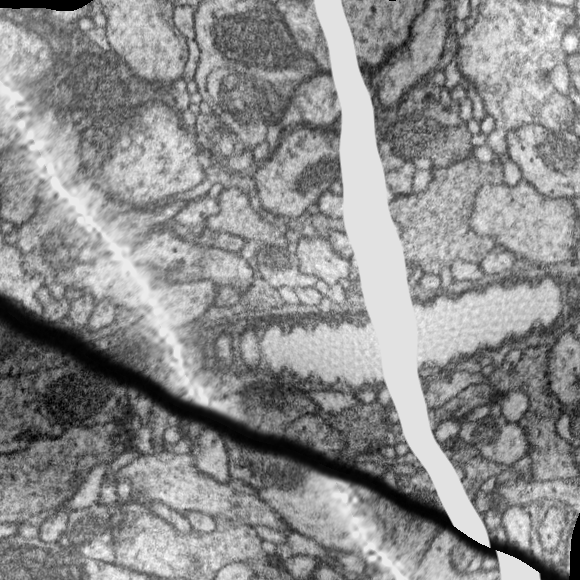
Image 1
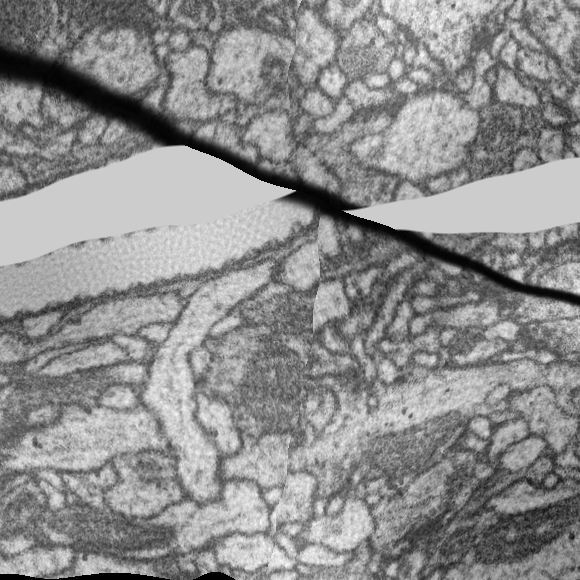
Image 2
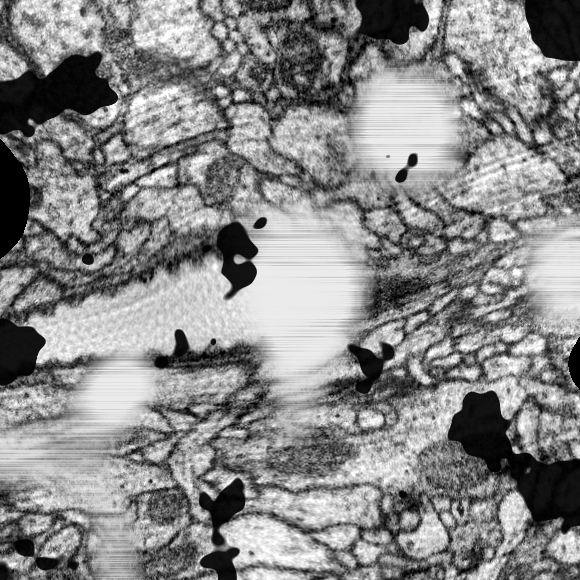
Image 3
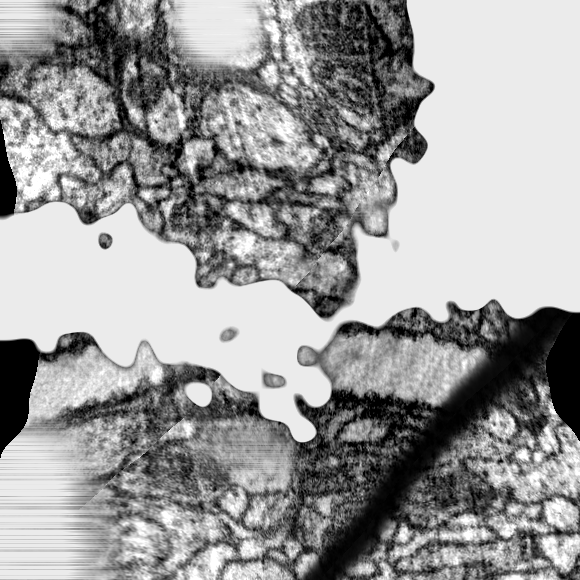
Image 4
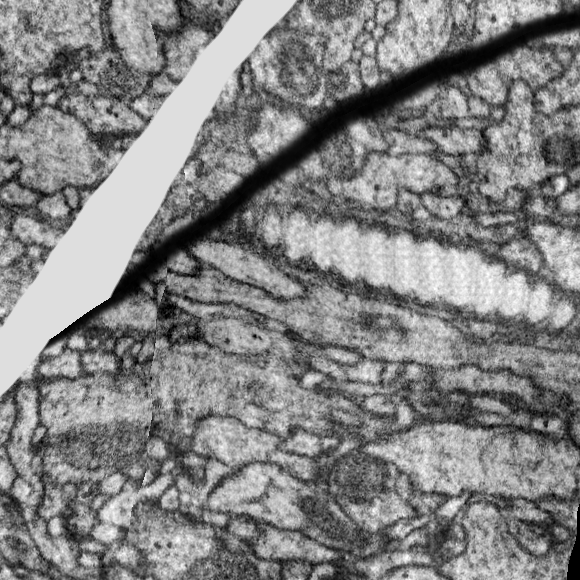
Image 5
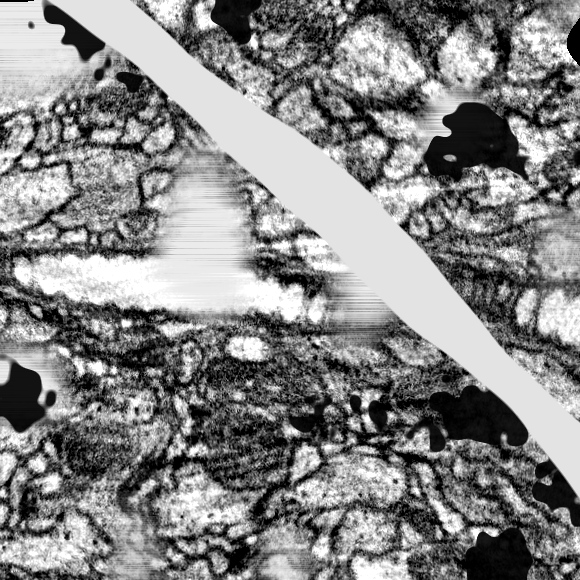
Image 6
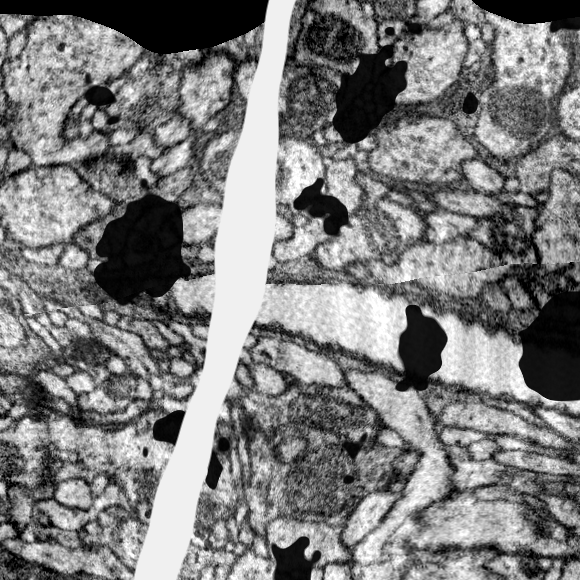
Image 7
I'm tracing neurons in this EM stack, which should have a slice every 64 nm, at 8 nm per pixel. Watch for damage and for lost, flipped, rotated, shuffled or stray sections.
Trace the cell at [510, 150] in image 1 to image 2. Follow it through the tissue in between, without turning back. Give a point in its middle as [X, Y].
[506, 89]

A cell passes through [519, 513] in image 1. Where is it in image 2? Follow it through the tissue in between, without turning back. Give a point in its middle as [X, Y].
[505, 434]

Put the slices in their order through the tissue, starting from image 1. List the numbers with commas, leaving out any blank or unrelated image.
1, 6, 4, 7, 2, 3, 5

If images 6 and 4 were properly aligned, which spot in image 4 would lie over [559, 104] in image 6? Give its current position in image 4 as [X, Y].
[78, 161]

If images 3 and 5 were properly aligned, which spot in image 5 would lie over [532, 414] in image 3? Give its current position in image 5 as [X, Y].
[22, 409]

